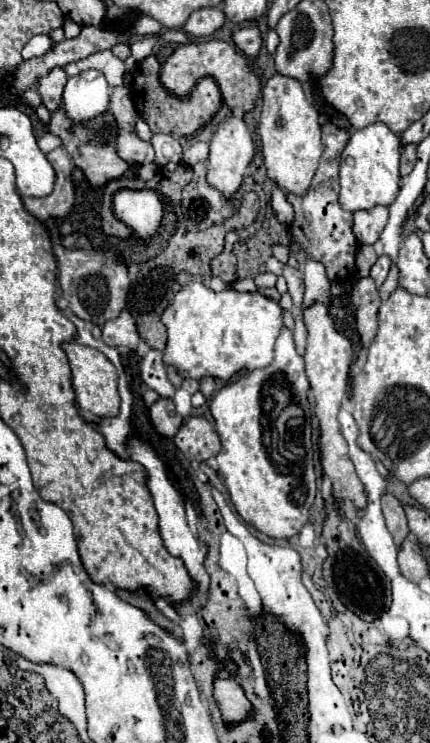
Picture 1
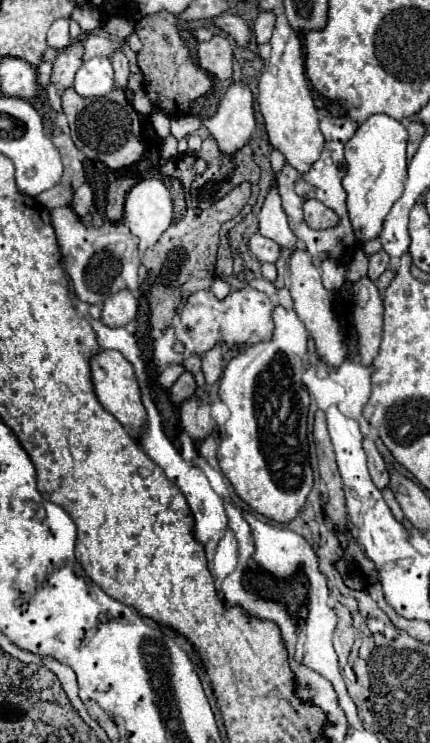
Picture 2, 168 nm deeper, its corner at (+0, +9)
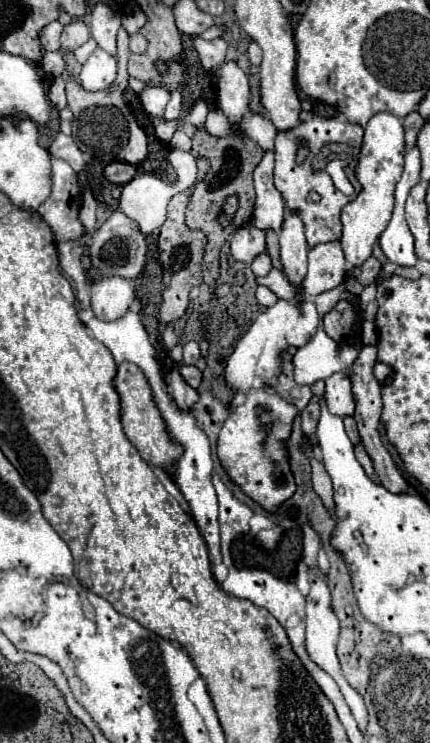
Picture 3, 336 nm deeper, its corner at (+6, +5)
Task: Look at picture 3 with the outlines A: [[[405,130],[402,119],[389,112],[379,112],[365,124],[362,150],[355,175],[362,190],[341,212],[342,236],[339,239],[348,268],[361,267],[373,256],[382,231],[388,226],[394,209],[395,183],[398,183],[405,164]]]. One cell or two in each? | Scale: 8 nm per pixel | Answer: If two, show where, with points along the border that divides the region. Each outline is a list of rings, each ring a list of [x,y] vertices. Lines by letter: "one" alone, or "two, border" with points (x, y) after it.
A: one

